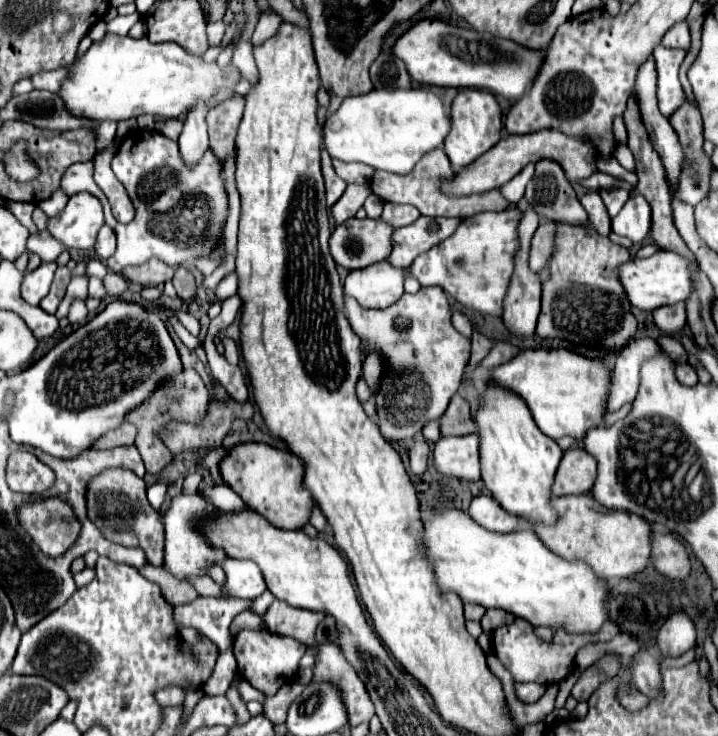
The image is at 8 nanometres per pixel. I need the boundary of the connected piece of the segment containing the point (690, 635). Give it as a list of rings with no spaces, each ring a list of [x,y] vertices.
[[[684,610],[672,612],[658,630],[662,656],[680,656],[696,644],[696,626]]]

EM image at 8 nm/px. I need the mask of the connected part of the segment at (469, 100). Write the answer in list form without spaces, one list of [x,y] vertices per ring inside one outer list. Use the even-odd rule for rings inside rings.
[[[460,90],[452,102],[452,130],[444,140],[444,150],[454,170],[470,166],[502,138],[502,110],[494,94],[484,90]]]

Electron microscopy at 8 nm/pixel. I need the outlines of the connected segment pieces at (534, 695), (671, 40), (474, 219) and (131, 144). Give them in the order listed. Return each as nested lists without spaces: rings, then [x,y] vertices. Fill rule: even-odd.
[[[514,684],[514,686],[516,686],[516,694],[522,702],[536,702],[546,692],[546,688],[540,684]]]
[[[682,20],[680,24],[674,24],[674,26],[664,34],[661,43],[667,48],[684,48],[684,50],[688,50],[688,46],[690,46],[688,22]]]
[[[518,208],[470,216],[462,220],[458,230],[450,238],[418,256],[408,272],[412,272],[422,286],[440,286],[466,308],[470,306],[472,310],[478,310],[482,314],[502,316],[504,298],[514,274],[514,258],[520,248],[518,218],[522,218],[522,212]]]
[[[134,130],[114,154],[112,170],[134,204],[136,214],[130,224],[118,224],[118,220],[114,220],[106,196],[92,178],[92,162],[72,164],[60,182],[60,188],[68,196],[90,192],[102,202],[106,224],[114,228],[118,240],[114,256],[106,260],[106,266],[112,272],[122,274],[126,266],[140,266],[150,258],[158,258],[168,266],[180,266],[198,256],[208,256],[214,250],[228,216],[228,194],[222,182],[222,166],[210,150],[192,172],[182,164],[178,144],[174,140],[154,130]],[[176,206],[182,206],[182,210],[174,210]]]

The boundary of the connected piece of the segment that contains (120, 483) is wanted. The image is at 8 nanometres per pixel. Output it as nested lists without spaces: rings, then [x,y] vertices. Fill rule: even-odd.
[[[122,468],[106,470],[90,482],[88,494],[86,494],[86,506],[88,506],[90,520],[94,520],[94,524],[100,528],[104,538],[122,546],[140,546],[146,552],[146,558],[150,560],[152,566],[162,566],[164,562],[162,560],[162,548],[164,548],[162,516],[148,504],[146,484],[142,478]],[[108,486],[114,486],[114,488],[108,492]],[[122,524],[128,524],[128,526],[118,530],[118,526]]]

